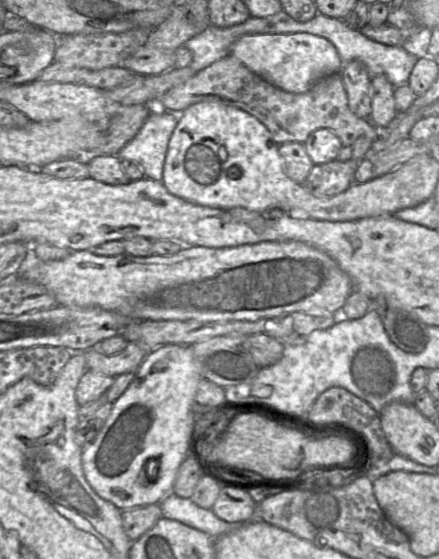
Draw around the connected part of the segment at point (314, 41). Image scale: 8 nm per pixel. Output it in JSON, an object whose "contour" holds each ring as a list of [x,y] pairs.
{"contour":[[[309,33],[244,35],[231,45],[230,55],[239,59],[253,73],[277,88],[290,93],[307,92],[322,78],[341,73],[344,65],[336,48],[329,40]]]}

